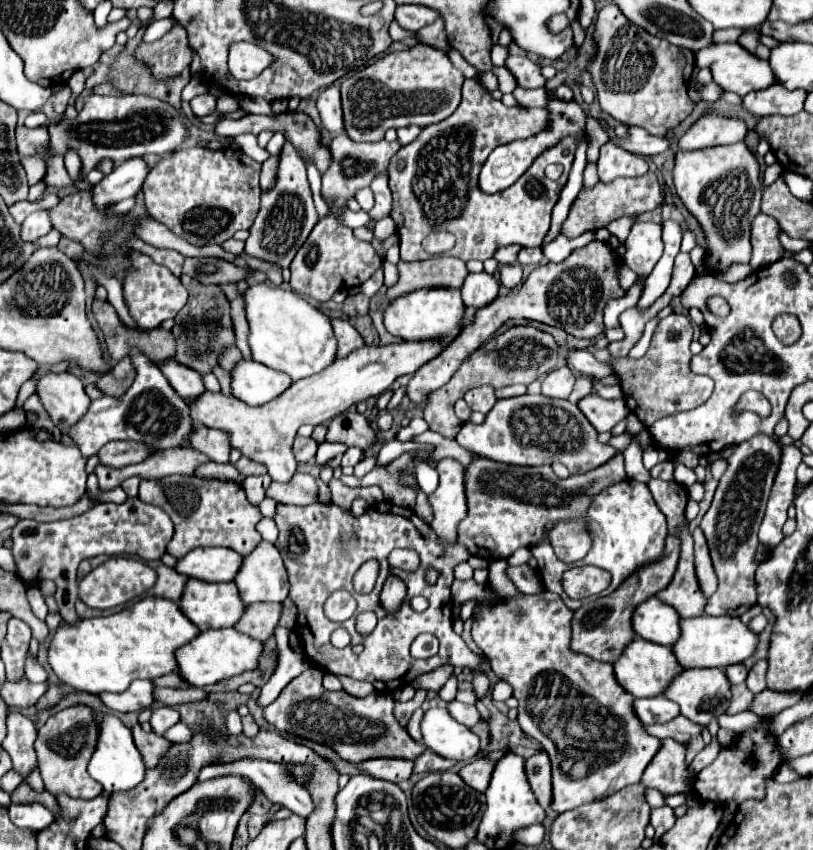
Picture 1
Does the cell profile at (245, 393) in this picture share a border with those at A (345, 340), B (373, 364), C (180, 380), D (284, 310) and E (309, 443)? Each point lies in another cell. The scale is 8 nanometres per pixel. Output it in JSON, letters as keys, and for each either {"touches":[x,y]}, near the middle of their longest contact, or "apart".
{"A":"apart","B":{"touches":[265,402]},"C":"apart","D":{"touches":[274,369]},"E":"apart"}

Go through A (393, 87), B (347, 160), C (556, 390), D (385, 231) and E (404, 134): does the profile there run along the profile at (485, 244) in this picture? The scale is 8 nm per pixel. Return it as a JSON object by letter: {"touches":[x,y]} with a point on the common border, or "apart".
{"A":{"touches":[453,112]},"B":{"touches":[390,161]},"C":"apart","D":{"touches":[394,223]},"E":{"touches":[414,139]}}

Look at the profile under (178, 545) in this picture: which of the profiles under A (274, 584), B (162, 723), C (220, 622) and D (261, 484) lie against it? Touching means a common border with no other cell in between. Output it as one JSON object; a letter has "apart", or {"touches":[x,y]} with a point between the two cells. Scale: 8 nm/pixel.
{"A":{"touches":[253,550]},"B":"apart","C":"apart","D":{"touches":[248,498]}}

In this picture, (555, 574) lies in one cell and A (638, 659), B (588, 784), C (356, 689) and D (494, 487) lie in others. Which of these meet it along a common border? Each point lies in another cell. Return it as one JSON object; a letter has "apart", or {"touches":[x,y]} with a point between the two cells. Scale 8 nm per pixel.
{"A":"apart","B":{"touches":[560,598]},"C":"apart","D":{"touches":[552,550]}}

